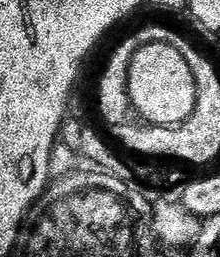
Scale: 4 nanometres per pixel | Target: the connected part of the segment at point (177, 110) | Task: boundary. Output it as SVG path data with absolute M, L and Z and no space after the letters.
M163 42L148 44L132 56L130 75L130 104L143 123L152 126L179 126L186 122L188 116L196 108L196 80L192 76L192 68L188 68L188 60Z

